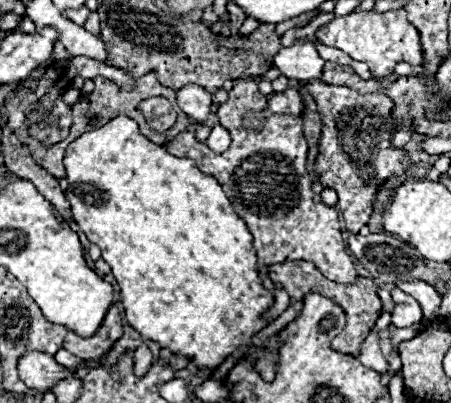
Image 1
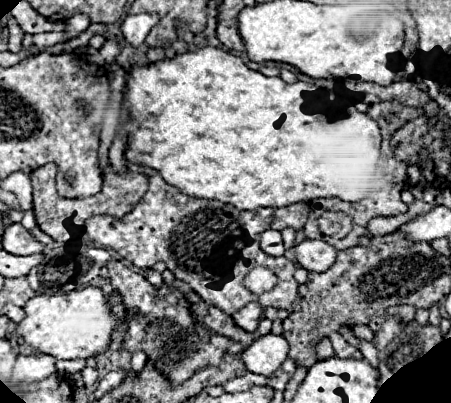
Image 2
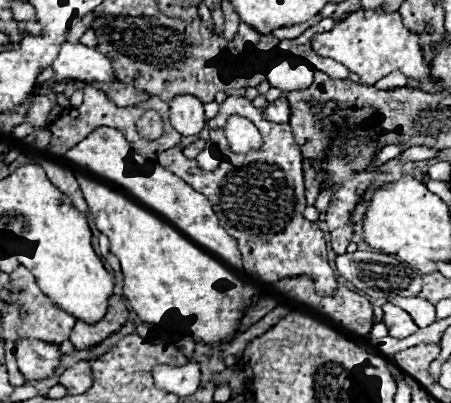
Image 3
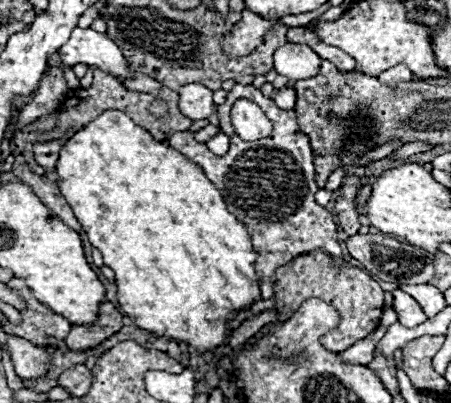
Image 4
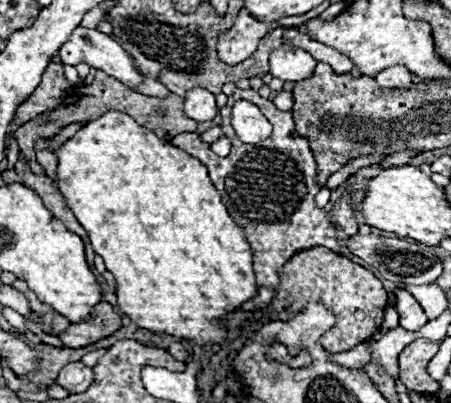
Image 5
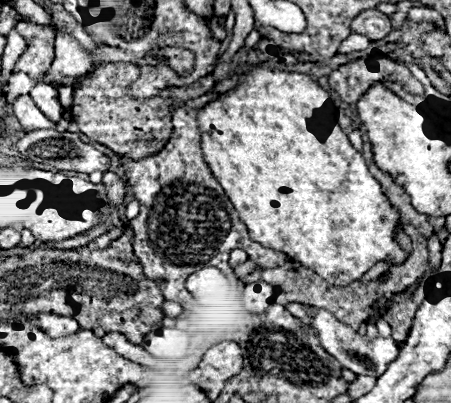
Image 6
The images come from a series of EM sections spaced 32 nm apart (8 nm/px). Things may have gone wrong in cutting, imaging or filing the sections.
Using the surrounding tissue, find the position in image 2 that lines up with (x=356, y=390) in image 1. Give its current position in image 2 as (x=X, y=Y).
(x=2, y=149)

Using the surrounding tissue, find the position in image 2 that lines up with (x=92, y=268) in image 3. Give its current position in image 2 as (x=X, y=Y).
(x=279, y=51)

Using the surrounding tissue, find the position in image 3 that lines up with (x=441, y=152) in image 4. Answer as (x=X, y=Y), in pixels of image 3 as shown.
(x=436, y=159)

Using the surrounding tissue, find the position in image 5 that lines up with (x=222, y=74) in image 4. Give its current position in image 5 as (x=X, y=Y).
(x=222, y=79)

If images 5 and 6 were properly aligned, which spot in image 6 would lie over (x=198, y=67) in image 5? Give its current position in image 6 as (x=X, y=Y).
(x=258, y=336)

